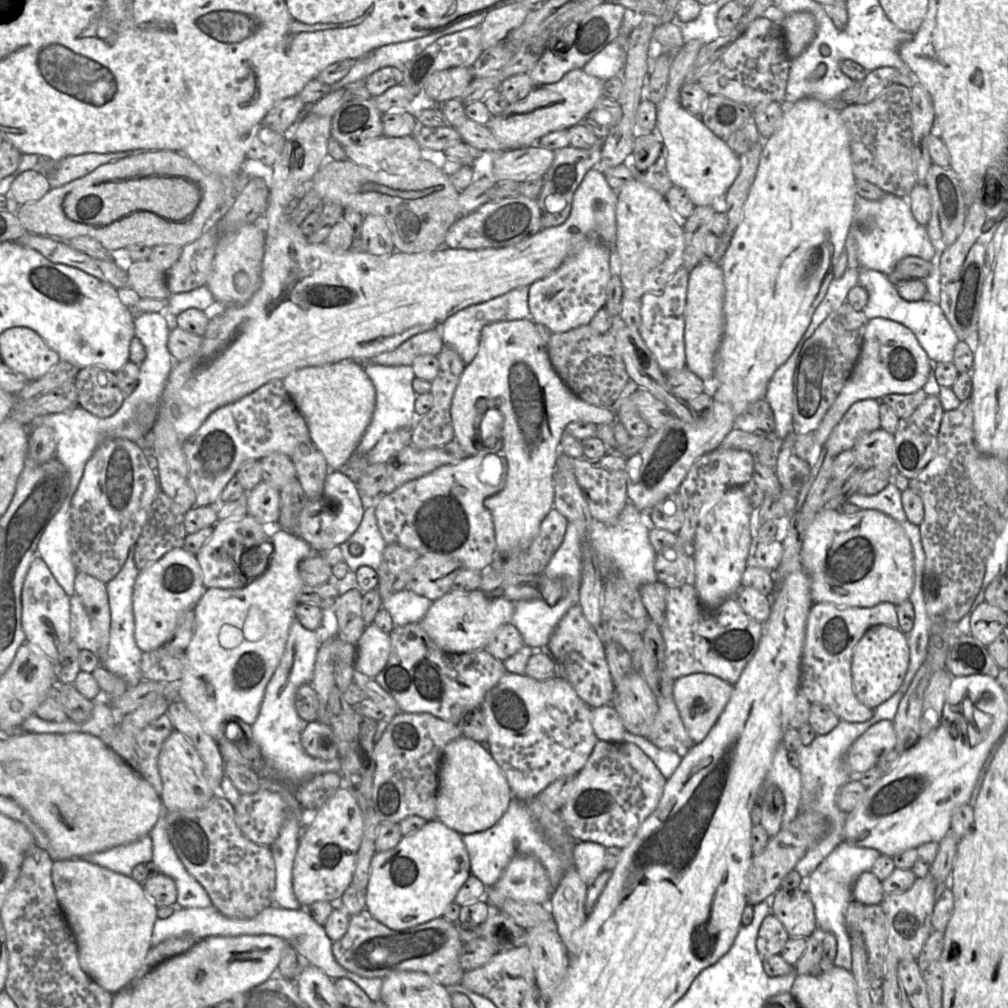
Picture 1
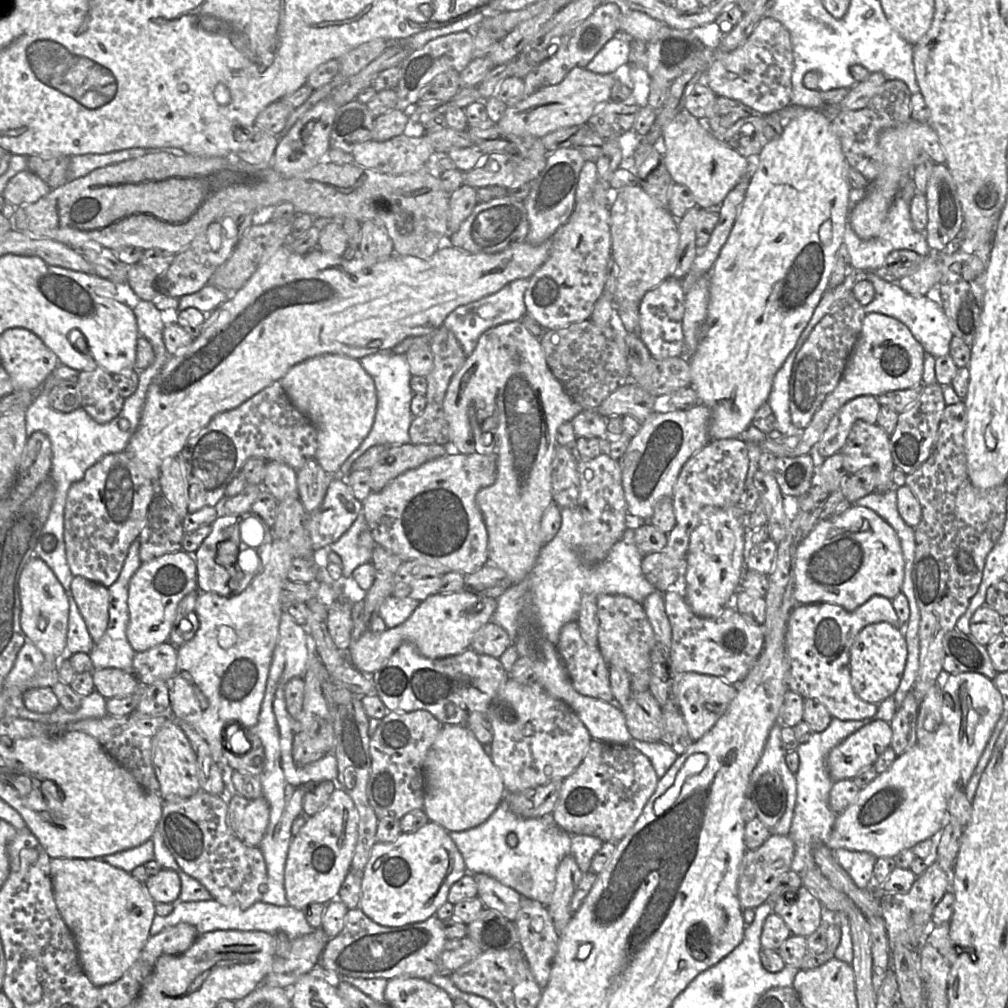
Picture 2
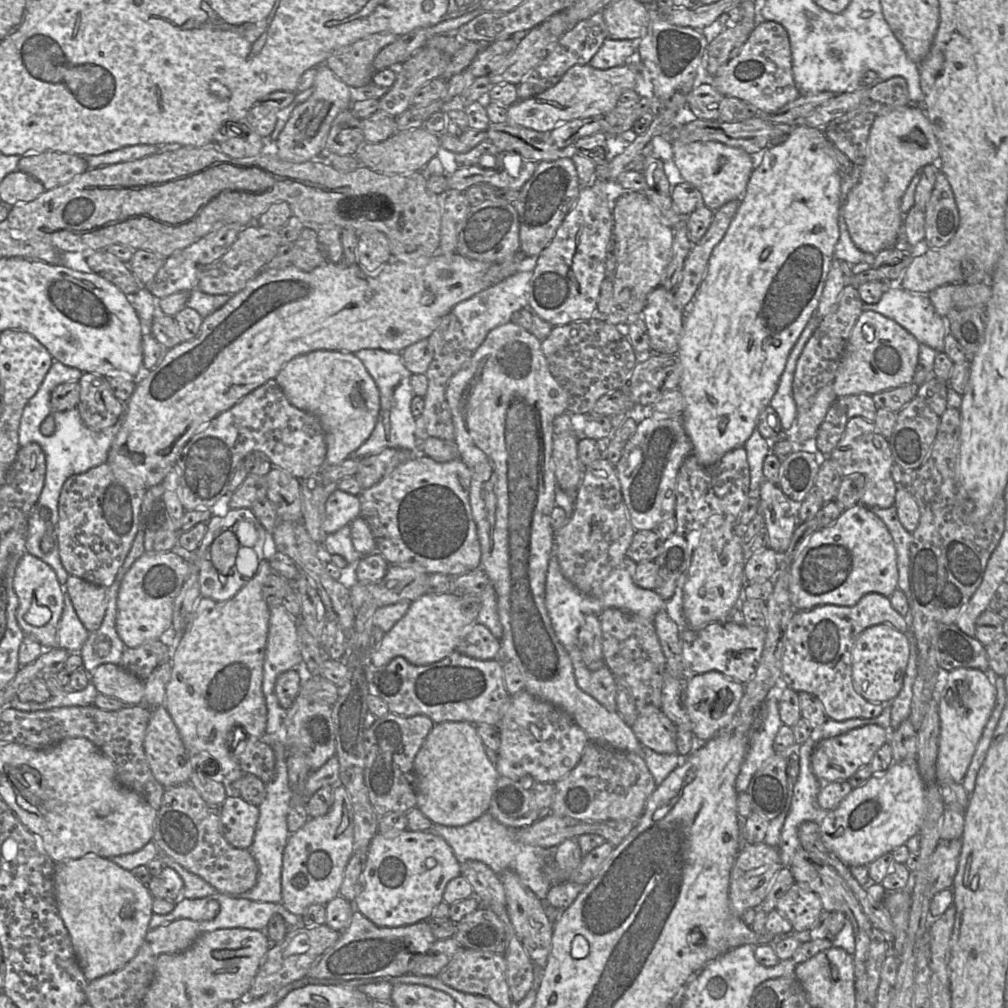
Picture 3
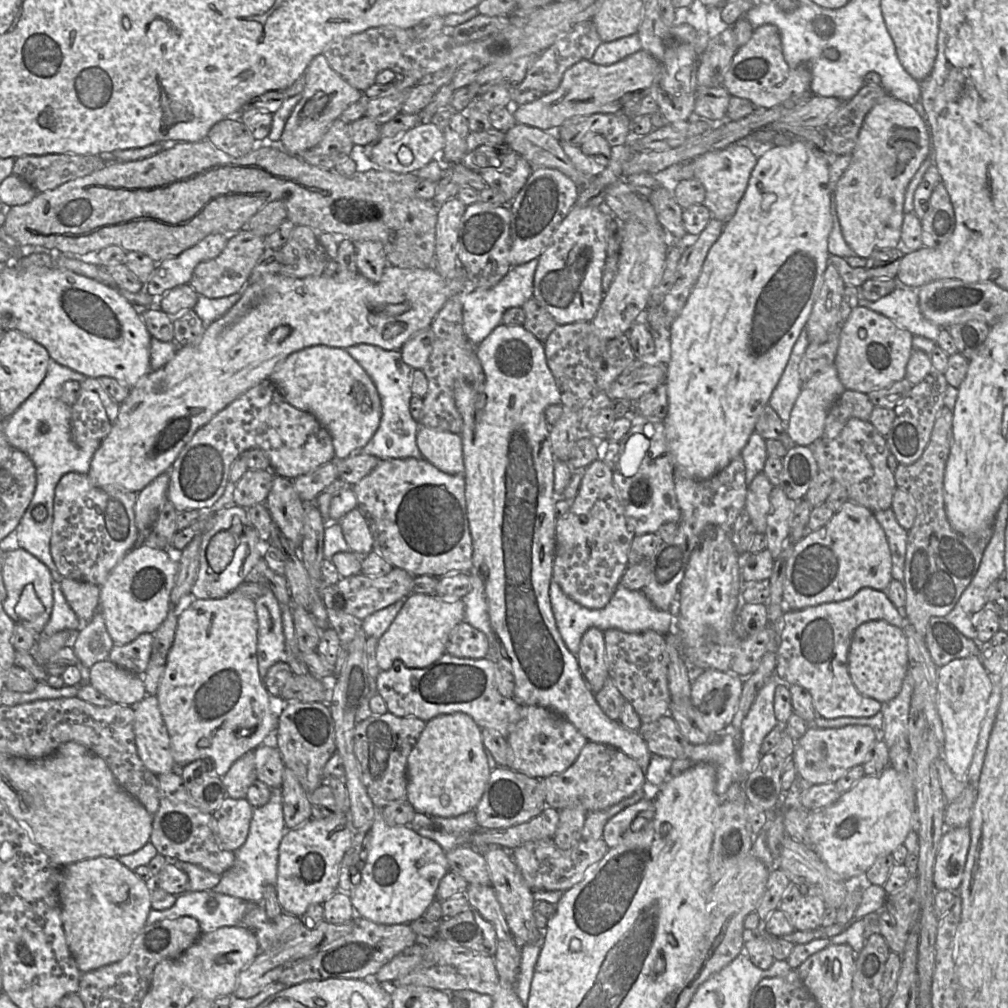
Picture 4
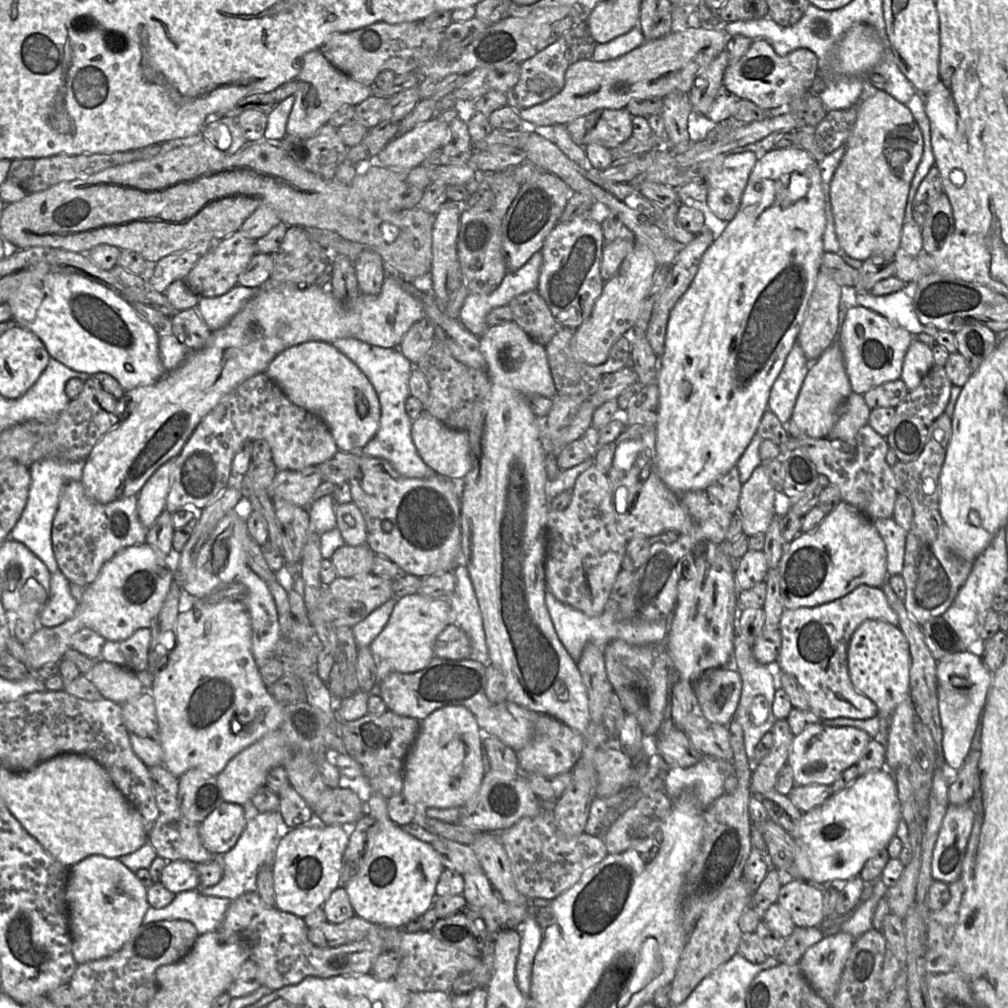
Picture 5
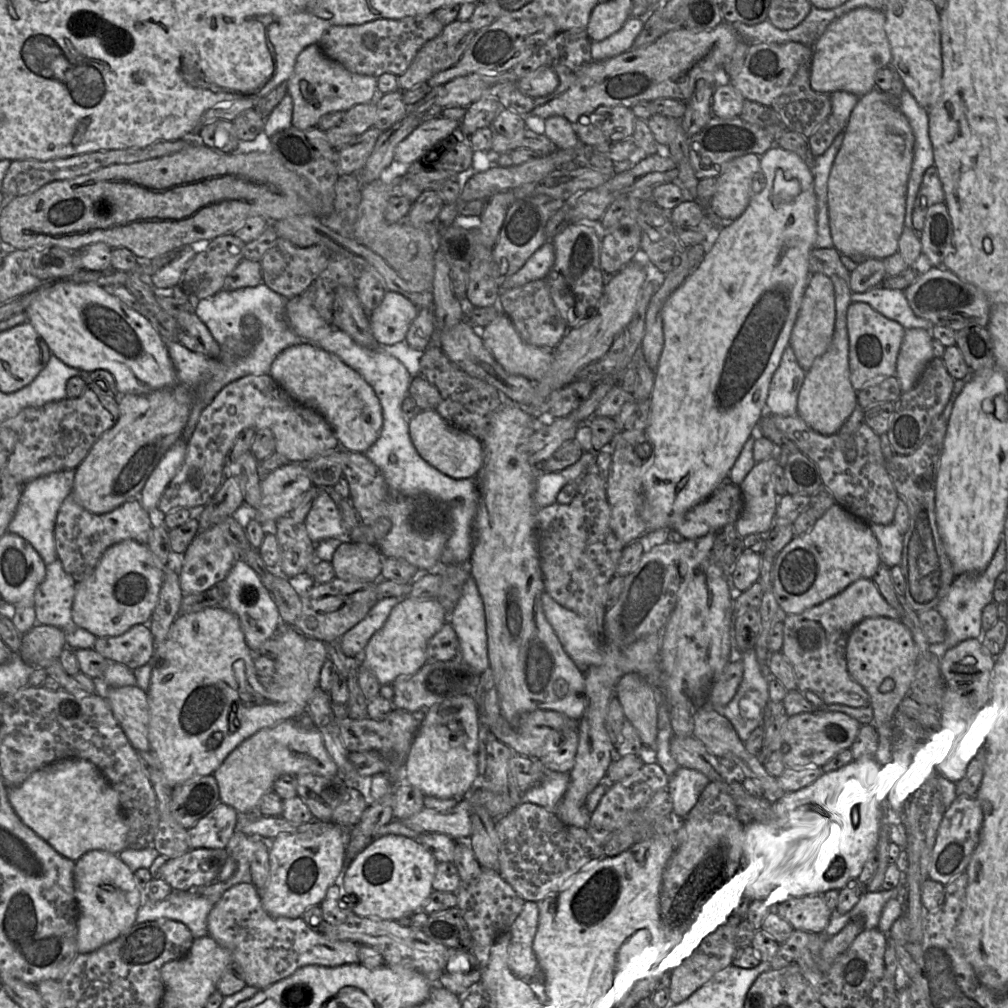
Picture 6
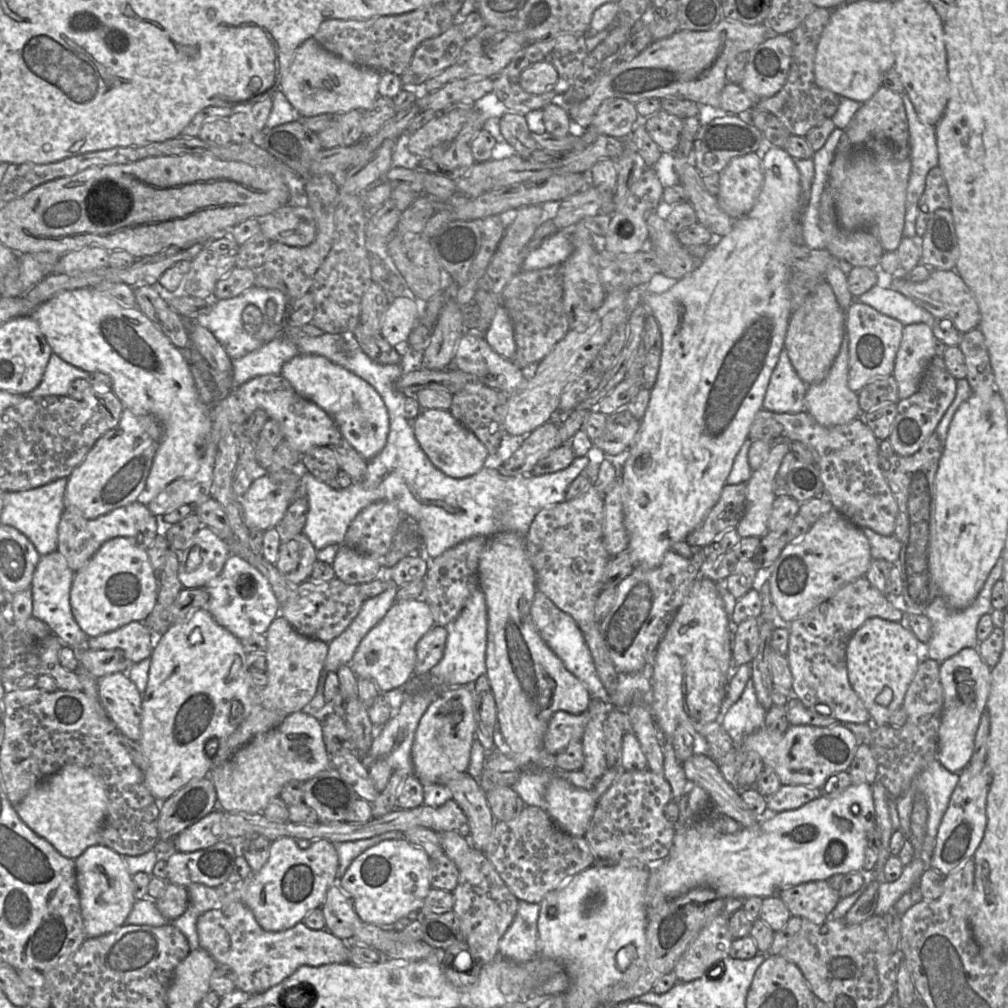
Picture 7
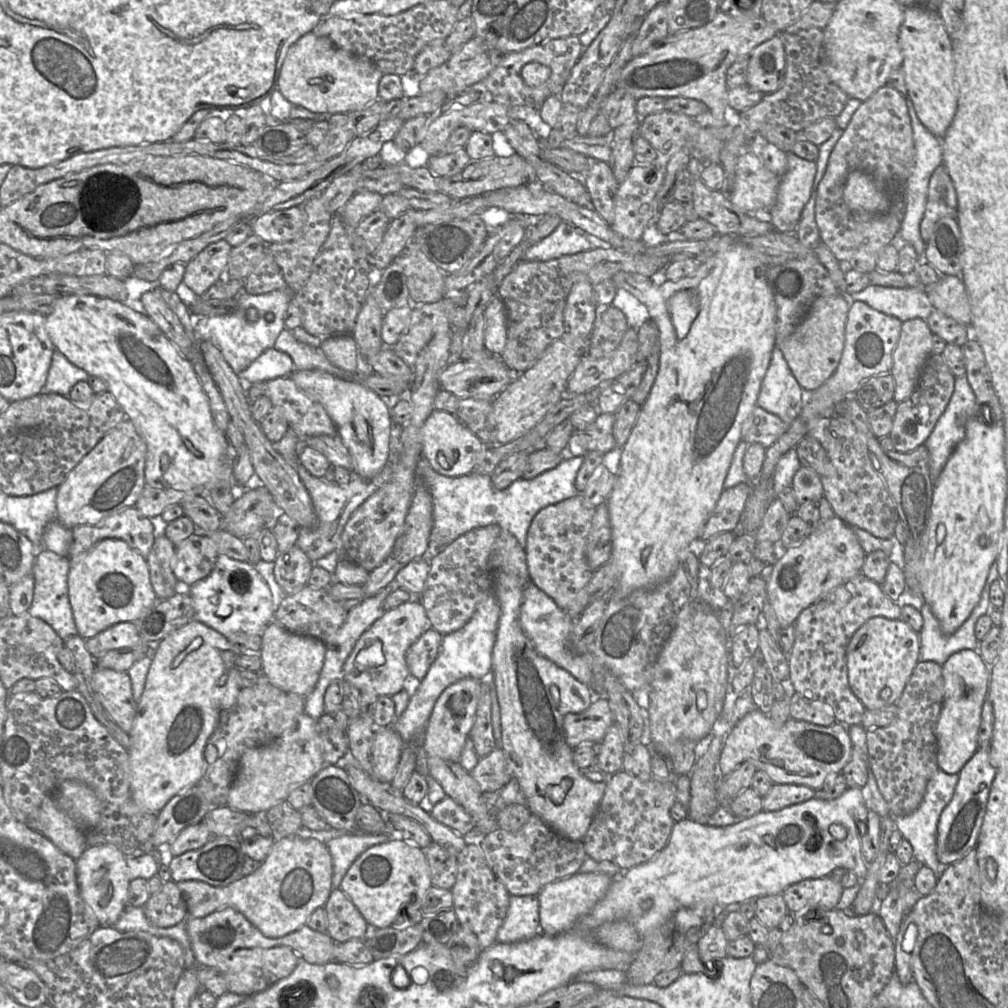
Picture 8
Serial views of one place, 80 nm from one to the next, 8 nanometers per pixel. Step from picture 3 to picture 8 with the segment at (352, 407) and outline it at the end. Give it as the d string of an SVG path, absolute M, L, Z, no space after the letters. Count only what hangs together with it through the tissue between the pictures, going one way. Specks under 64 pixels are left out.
M320 370L294 371L290 377L301 391L325 408L349 451L352 474L362 478L372 478L378 474L389 455L390 402L359 382L338 378Z

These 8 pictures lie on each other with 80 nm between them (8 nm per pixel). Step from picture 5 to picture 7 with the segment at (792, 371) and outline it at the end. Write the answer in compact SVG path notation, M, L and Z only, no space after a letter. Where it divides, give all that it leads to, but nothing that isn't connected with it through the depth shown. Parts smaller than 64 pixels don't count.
M783 348L770 377L763 409L779 414L800 413L805 410L807 387L792 366L787 350Z

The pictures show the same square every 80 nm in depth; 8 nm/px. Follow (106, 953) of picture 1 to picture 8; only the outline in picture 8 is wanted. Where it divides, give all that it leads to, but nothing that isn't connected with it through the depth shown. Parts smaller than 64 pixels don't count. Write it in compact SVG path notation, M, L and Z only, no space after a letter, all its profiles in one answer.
M114 845L88 846L76 860L76 876L80 894L101 927L112 927L128 906L130 879L126 856Z

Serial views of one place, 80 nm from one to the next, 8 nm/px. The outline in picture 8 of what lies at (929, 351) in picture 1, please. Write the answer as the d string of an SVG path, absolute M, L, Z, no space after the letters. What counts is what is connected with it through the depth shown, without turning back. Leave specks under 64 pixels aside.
M870 284L862 291L852 294L850 302L852 301L864 302L901 322L913 318L926 320L934 309L926 294L926 288L922 285L894 288Z

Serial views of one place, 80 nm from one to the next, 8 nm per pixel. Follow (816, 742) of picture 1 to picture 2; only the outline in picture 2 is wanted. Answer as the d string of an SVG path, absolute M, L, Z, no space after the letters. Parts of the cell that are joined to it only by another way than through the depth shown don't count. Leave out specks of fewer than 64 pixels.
M888 697L878 705L878 710L874 716L863 720L840 720L832 718L828 727L823 732L813 732L807 742L798 745L796 751L799 756L799 768L797 773L795 773L797 799L788 834L795 848L791 870L800 873L817 866L812 855L812 846L815 842L823 842L827 846L828 836L831 834L835 823L837 814L829 805L830 790L834 783L827 767L827 756L829 752L848 736L873 721L884 720L890 723L897 709L898 706L894 697Z

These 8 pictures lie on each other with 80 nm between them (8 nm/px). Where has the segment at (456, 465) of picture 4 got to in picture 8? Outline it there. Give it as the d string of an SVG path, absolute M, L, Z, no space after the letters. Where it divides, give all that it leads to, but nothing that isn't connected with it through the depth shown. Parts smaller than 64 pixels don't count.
M433 410L421 428L422 456L439 474L459 477L470 474L484 454L484 444L454 414Z

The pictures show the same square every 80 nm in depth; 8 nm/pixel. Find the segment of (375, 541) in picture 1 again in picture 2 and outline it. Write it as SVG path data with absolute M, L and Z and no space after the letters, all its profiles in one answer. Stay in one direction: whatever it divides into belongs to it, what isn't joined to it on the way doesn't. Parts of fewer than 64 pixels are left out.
M361 512L351 527L334 543L331 550L340 555L344 576L351 576L359 565L372 560L372 550L360 545L358 538L362 531L368 529L366 519Z

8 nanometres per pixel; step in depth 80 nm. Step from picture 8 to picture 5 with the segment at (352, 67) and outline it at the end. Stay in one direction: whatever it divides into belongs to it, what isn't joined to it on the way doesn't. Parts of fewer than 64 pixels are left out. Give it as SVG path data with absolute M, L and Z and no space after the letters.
M318 48L305 53L296 80L297 90L287 120L286 135L300 138L312 137L342 106L357 105L372 95L372 86L357 82L339 71L324 57Z

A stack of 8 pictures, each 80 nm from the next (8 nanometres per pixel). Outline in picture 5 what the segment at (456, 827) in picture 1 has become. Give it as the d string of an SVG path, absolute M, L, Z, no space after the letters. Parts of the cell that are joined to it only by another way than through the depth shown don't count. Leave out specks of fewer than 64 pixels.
M449 705L433 711L421 721L418 735L404 759L402 795L417 806L418 811L421 811L421 807L444 809L463 806L477 792L485 775L482 739L482 730L473 713L466 707Z

